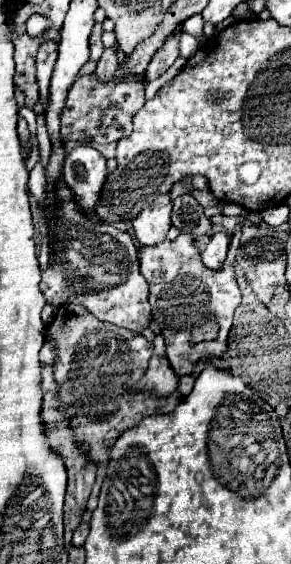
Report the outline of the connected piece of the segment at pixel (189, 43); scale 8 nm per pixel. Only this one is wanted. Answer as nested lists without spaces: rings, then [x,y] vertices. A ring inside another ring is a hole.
[[[180,32],[180,44],[178,44],[178,50],[180,50],[180,56],[182,56],[184,60],[188,60],[188,58],[192,58],[192,54],[196,54],[198,42],[196,42],[190,34]]]

